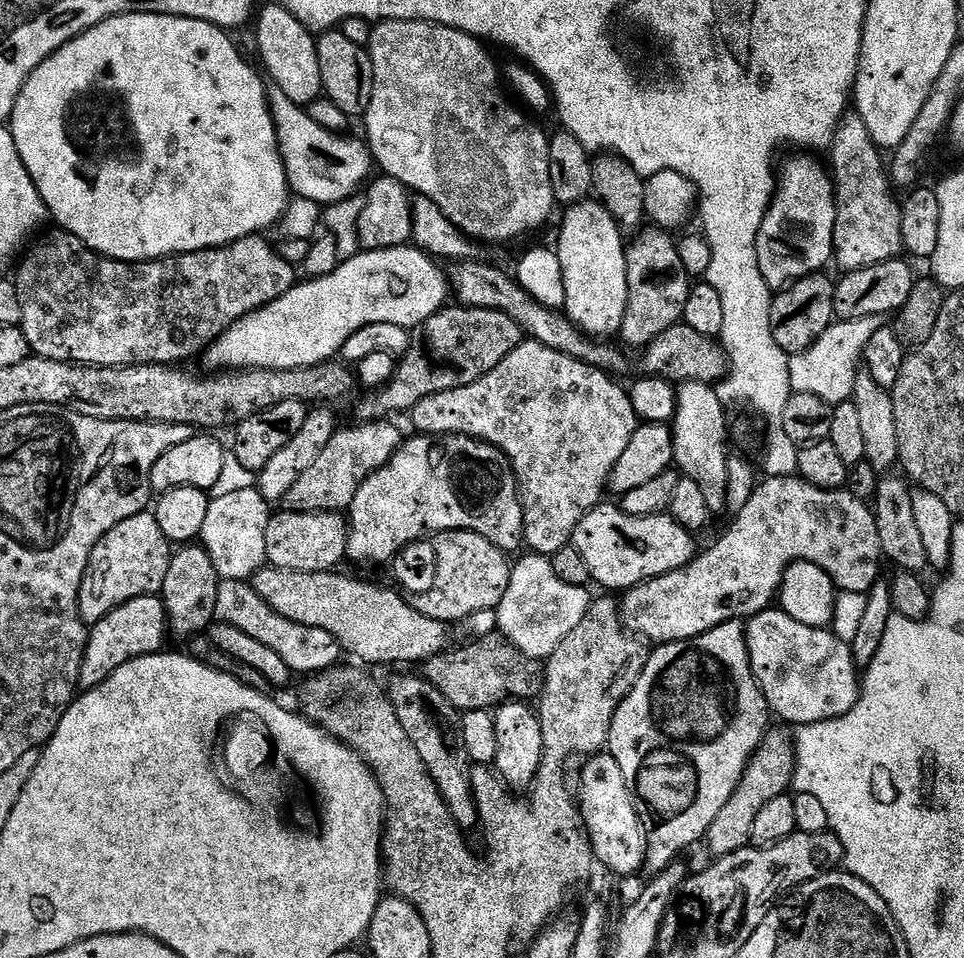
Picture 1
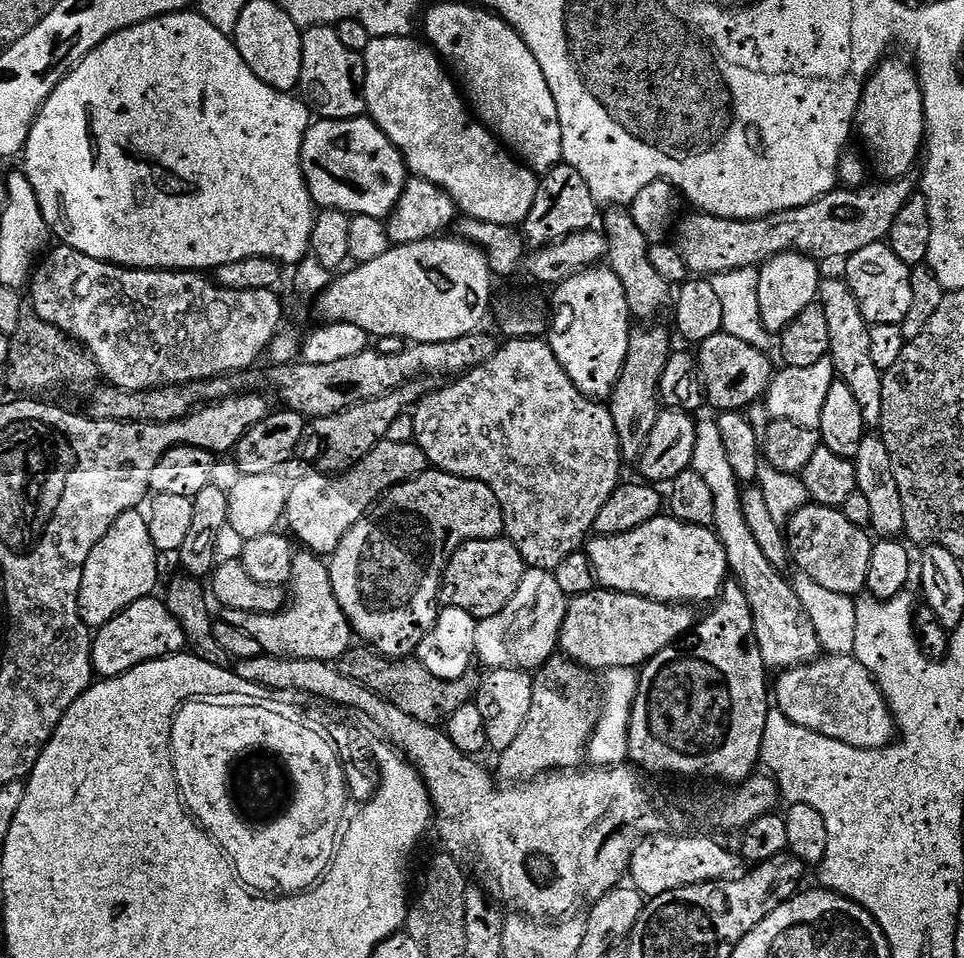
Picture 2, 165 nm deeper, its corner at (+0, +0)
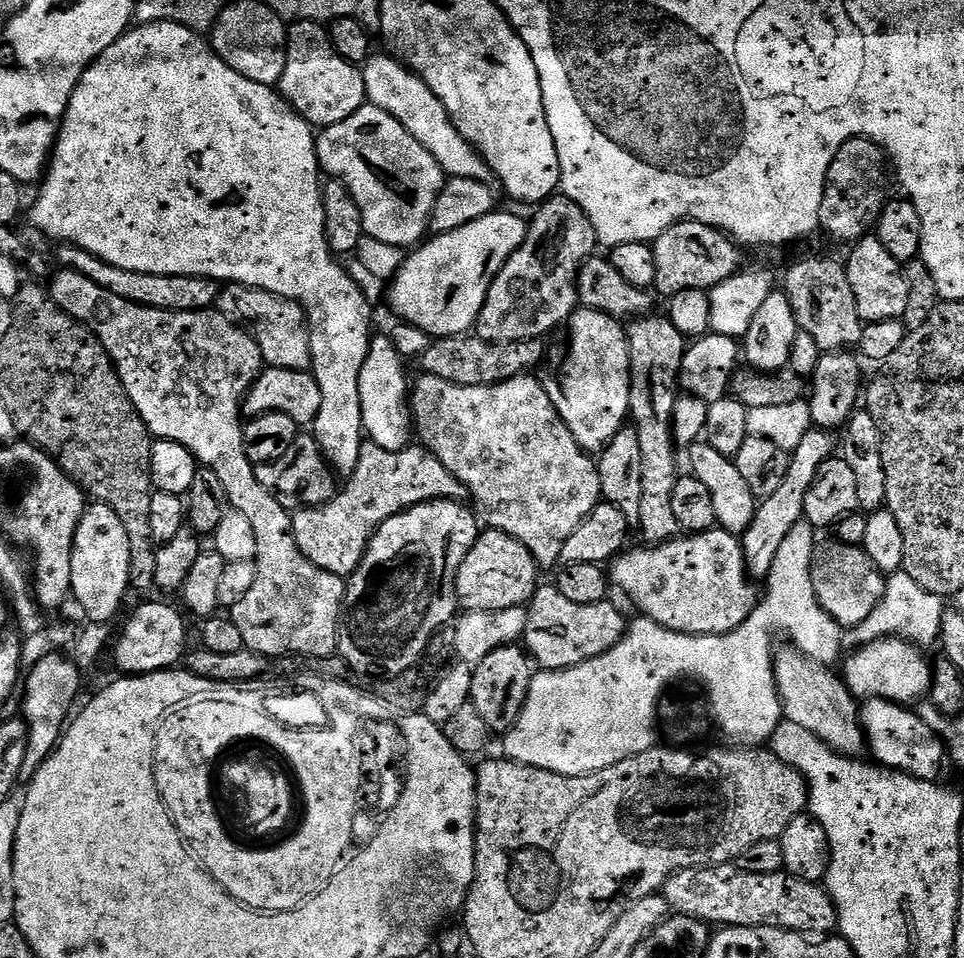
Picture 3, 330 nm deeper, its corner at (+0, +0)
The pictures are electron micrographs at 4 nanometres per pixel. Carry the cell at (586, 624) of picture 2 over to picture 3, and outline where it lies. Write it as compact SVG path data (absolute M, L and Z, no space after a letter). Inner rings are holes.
M555 586L537 587L526 608L528 621L522 637L523 647L544 670L573 668L590 658L598 658L614 647L626 631L626 619L612 603L607 599L582 606L570 602L570 598L565 598Z

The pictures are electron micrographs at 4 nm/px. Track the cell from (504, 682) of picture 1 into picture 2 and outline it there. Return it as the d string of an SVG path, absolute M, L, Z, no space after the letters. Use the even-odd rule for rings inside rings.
M353 646L336 665L340 673L374 690L412 718L434 726L443 725L454 711L471 703L481 682L481 677L474 675L474 672L466 673L454 681L445 681L430 674L417 657L390 660L367 646Z

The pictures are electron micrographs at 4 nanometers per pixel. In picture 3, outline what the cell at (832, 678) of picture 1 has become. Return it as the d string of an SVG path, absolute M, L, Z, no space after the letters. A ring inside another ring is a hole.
M868 698L860 708L860 723L874 755L875 763L905 772L919 780L939 781L940 767L946 764L946 745L941 737L915 711L892 700Z

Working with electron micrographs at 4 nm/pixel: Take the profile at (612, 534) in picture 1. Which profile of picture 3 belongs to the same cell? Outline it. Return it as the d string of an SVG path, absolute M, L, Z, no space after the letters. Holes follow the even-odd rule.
M717 526L709 532L681 534L664 544L643 547L629 547L611 561L610 580L636 603L636 608L640 611L637 613L643 614L647 619L691 636L724 636L742 626L742 622L746 622L746 618L750 618L750 614L756 609L757 585L750 582L744 561L744 545L739 535Z

